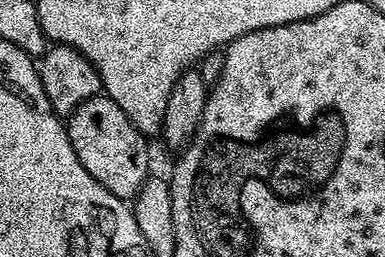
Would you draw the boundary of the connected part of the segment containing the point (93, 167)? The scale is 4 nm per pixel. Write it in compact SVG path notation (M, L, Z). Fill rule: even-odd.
M103 93L92 95L72 110L72 114L67 116L66 126L70 145L74 145L74 153L86 173L90 173L98 185L114 193L114 197L125 201L135 199L138 189L142 189L144 180L150 175L149 140L132 124L130 117L118 109L114 100Z

